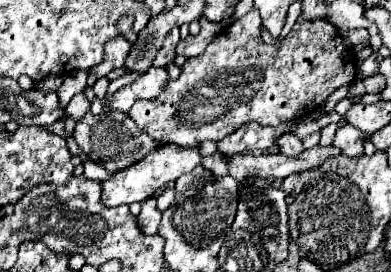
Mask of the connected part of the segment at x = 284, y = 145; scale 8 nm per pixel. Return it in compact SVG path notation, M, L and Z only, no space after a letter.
M283 132L275 144L279 146L279 152L285 156L297 156L297 152L303 152L303 142L293 132Z

